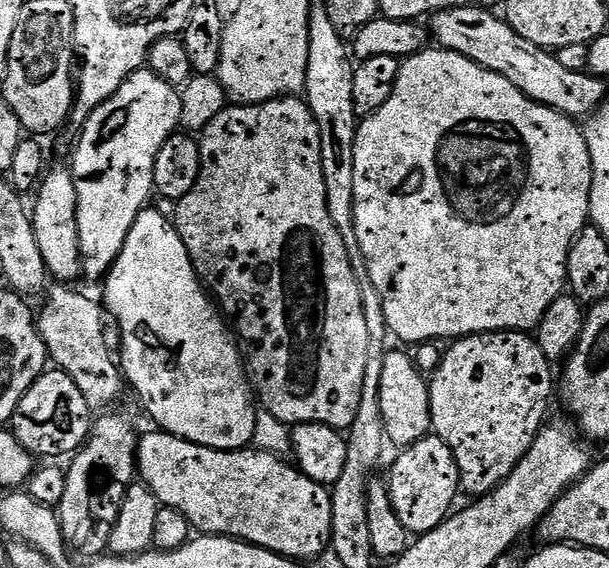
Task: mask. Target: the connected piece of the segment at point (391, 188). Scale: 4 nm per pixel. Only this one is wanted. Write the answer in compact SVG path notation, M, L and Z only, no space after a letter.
M423 48L415 54L411 54L402 62L400 72L396 76L396 88L392 88L392 96L376 112L365 115L358 123L356 132L356 192L354 193L354 227L356 228L356 240L360 240L362 255L366 261L366 278L380 292L380 298L384 304L386 316L386 329L394 334L402 342L430 342L433 338L446 338L445 340L457 340L466 338L469 334L494 334L498 330L533 331L540 324L540 320L548 308L552 308L552 302L559 298L567 289L566 271L570 265L570 249L576 240L578 233L590 222L590 193L592 192L592 168L590 167L590 153L586 143L585 133L580 129L575 119L566 117L559 110L553 110L547 106L541 106L539 102L531 102L525 94L513 86L504 76L468 60L451 50L441 48Z

